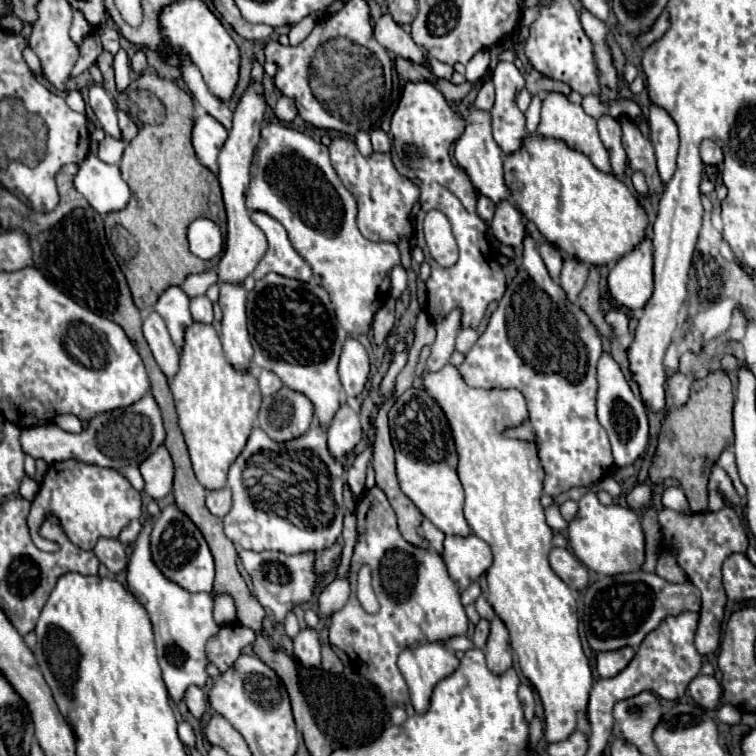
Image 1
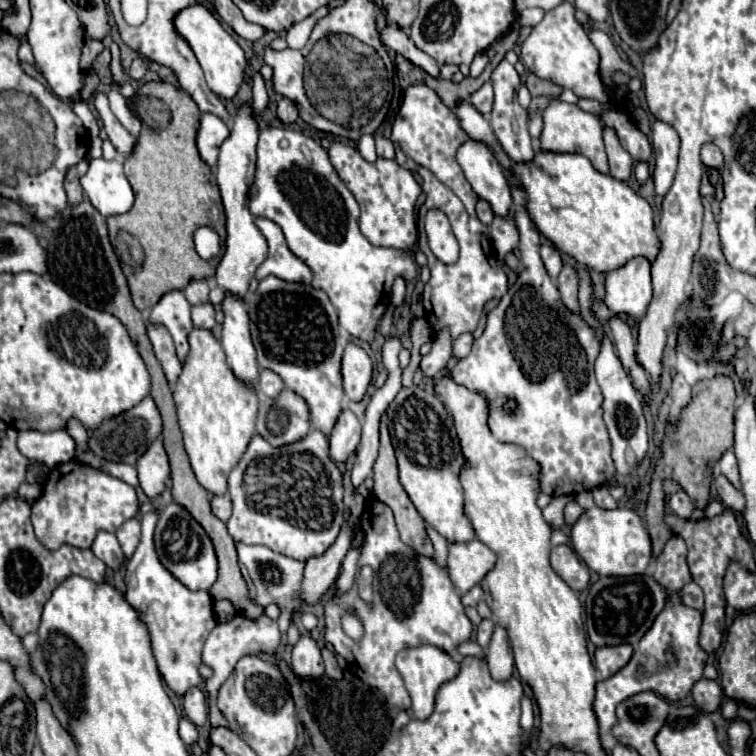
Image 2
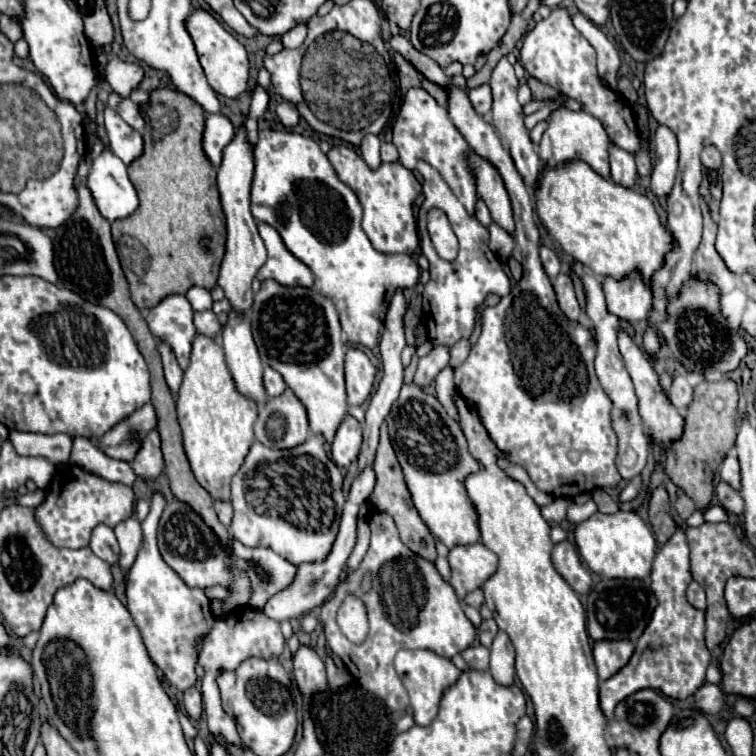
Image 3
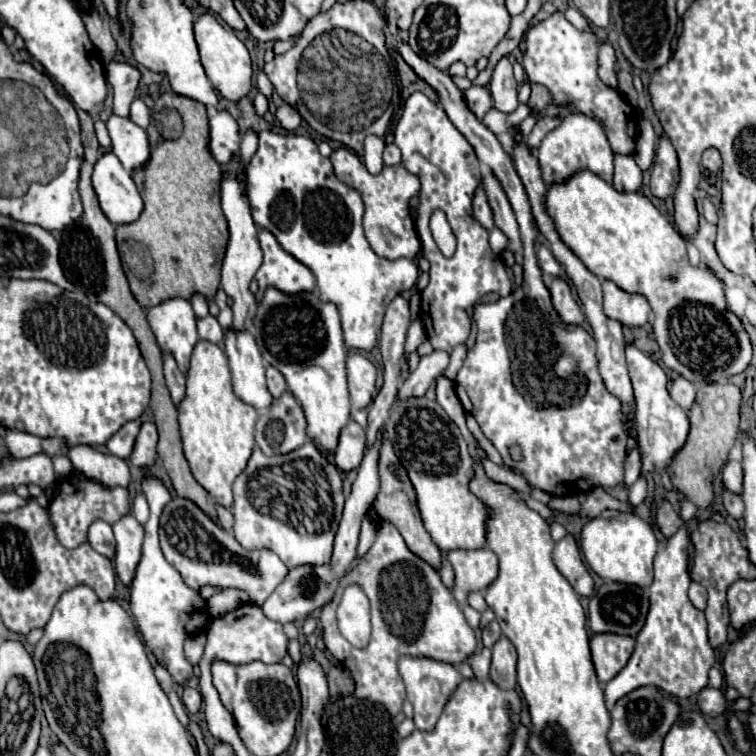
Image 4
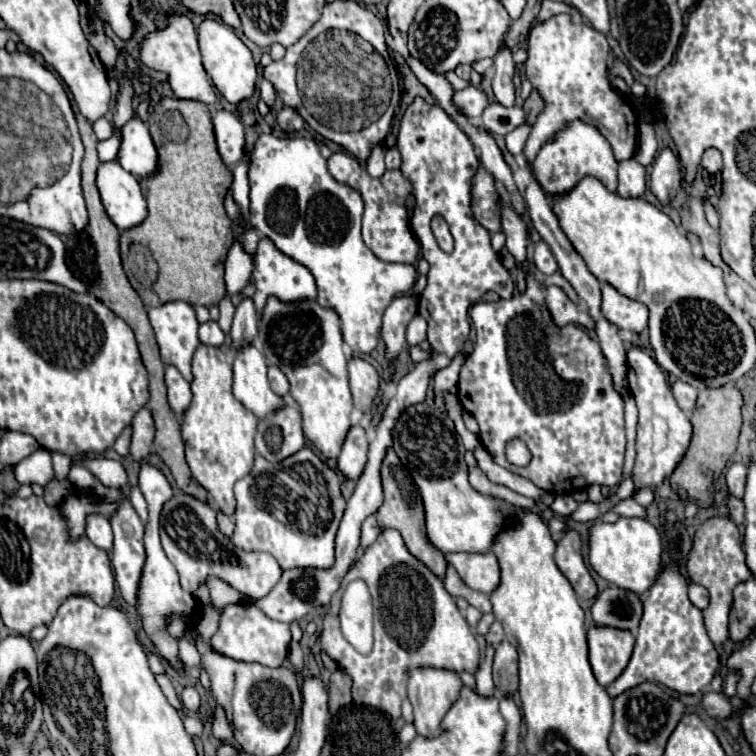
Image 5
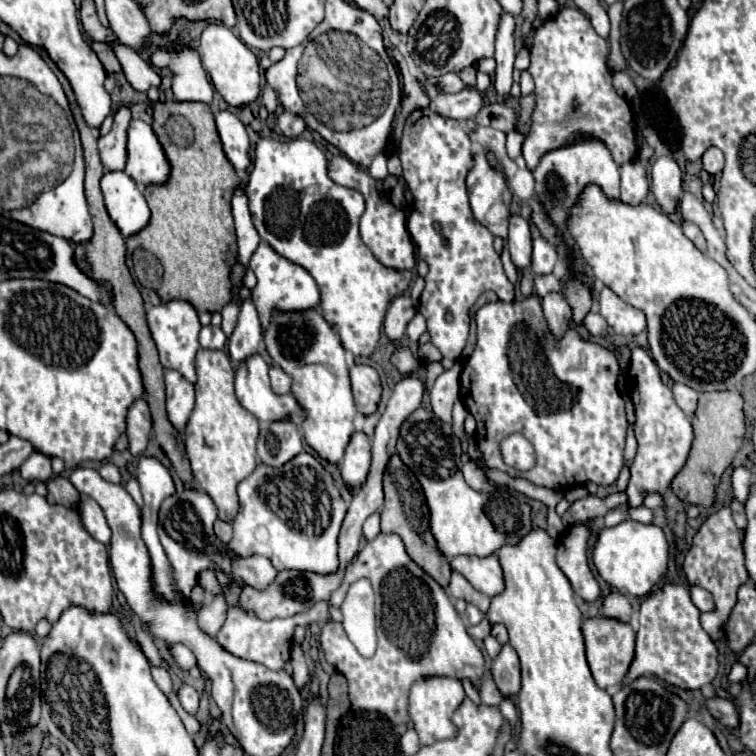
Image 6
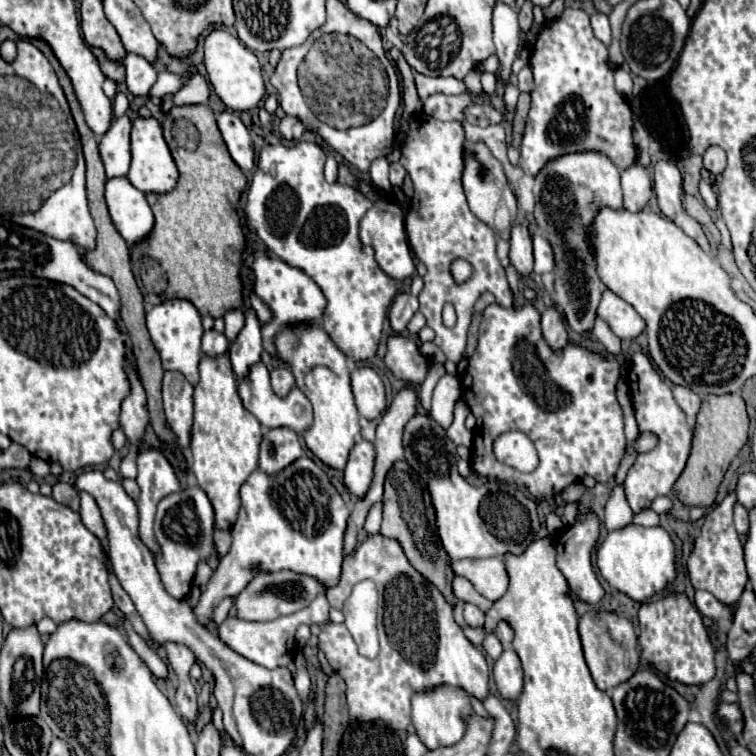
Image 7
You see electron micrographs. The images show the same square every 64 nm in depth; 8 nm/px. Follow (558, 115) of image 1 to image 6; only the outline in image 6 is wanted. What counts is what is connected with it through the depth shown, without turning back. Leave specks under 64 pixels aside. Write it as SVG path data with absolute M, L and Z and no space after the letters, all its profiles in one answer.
M578 136L574 142L546 152L538 166L534 168L534 180L536 180L536 194L540 202L544 204L550 220L560 228L560 232L570 240L566 234L566 218L568 218L568 208L578 200L580 190L586 184L598 184L608 198L618 200L620 196L620 176L618 176L618 164L612 160L610 150L606 144L598 138L592 136Z

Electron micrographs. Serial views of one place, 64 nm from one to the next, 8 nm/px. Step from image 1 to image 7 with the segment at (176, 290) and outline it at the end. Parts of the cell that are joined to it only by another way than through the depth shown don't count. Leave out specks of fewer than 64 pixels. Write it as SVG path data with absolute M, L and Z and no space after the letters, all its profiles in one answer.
M166 300L164 304L154 306L146 314L146 324L152 336L152 342L156 344L156 350L160 352L164 370L178 370L186 376L190 384L198 382L198 362L202 356L200 350L200 338L202 338L202 320L198 310L188 300Z

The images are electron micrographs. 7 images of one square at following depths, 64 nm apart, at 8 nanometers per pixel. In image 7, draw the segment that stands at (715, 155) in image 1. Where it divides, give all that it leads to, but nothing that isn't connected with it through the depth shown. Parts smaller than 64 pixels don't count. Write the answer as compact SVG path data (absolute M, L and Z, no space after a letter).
M710 146L706 152L704 152L704 168L710 172L710 174L720 174L726 166L726 154L722 148L718 146Z

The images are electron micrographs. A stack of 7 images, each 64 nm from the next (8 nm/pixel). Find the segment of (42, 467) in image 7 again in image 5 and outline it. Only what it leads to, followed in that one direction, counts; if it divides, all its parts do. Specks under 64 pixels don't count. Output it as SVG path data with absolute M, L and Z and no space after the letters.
M46 448L36 450L14 466L14 478L18 484L40 484L46 486L54 478L50 452Z

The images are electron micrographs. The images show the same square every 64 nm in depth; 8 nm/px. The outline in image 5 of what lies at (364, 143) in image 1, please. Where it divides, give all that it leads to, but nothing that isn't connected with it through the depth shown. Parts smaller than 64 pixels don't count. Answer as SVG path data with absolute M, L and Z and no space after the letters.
M374 146L372 152L370 152L370 158L366 162L366 170L372 174L372 176L382 176L386 166L384 166L384 146Z

